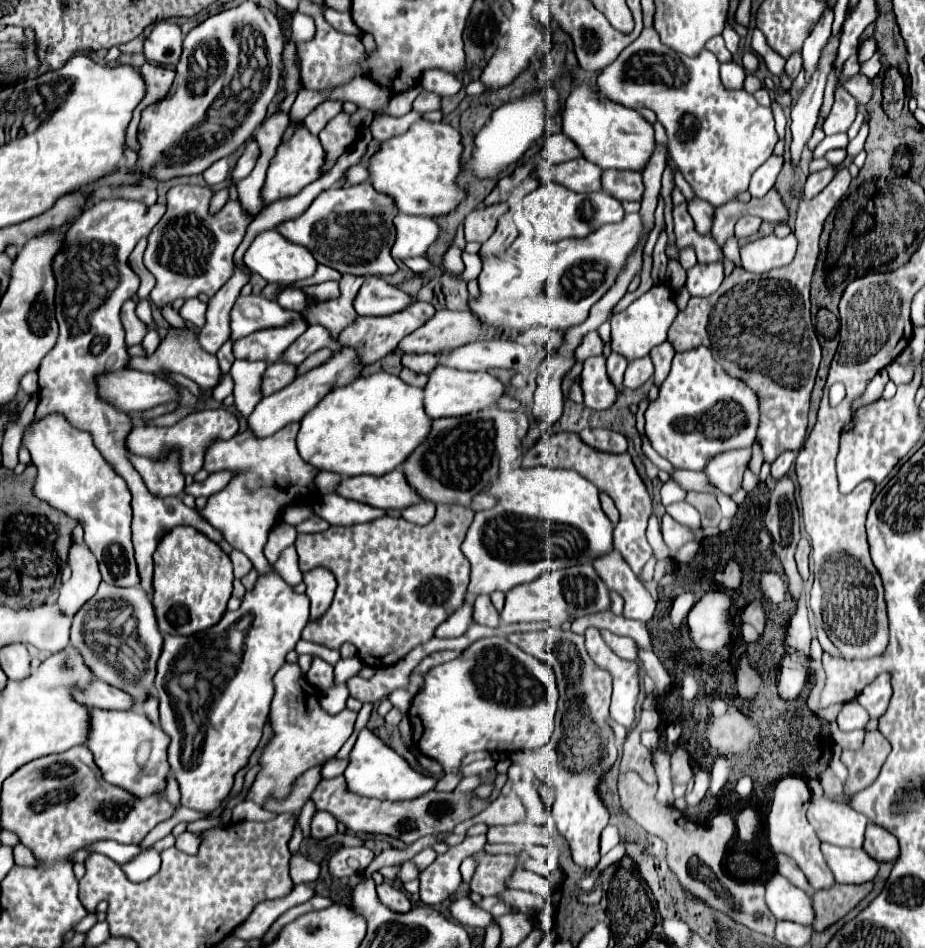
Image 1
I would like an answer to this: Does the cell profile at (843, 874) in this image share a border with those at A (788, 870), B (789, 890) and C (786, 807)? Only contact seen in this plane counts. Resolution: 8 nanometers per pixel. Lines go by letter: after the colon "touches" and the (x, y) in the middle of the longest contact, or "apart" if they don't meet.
A: apart
B: apart
C: touches (827, 863)

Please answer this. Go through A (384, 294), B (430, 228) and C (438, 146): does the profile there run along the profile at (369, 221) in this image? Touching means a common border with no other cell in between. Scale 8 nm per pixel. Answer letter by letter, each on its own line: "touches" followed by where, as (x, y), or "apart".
A: touches (372, 275)
B: touches (395, 237)
C: touches (385, 194)

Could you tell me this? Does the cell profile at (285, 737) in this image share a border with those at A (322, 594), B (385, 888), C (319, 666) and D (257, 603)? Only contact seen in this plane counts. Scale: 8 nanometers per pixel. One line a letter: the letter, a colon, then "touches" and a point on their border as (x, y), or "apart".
A: apart
B: apart
C: touches (311, 684)
D: touches (274, 690)

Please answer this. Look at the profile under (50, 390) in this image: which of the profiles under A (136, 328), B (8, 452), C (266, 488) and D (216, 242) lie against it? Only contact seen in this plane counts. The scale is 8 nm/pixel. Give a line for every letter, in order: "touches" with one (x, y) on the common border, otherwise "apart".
A: touches (123, 323)
B: touches (36, 406)
C: touches (212, 525)
D: touches (158, 220)

